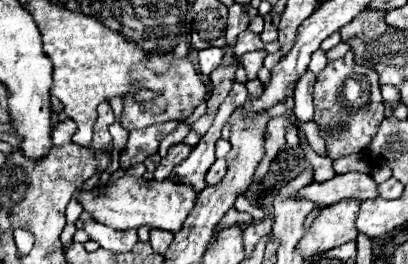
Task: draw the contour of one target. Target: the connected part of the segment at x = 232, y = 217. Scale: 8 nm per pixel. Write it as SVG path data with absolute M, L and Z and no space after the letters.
M231 208L219 222L219 224L214 228L213 238L208 242L208 248L212 246L212 242L216 240L216 236L218 236L218 232L224 228L228 228L238 223L247 223L250 224L252 221L252 217L247 212L239 212L234 208Z

